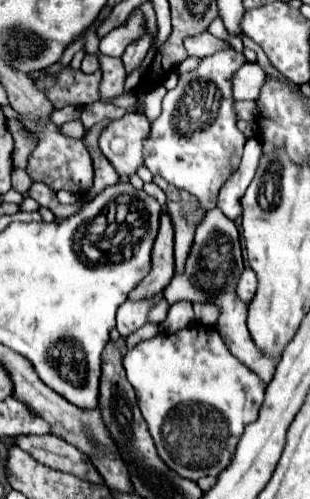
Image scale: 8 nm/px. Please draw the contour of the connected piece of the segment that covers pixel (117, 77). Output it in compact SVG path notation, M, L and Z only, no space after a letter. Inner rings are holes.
M98 56L100 58L100 68L104 70L104 78L100 84L102 100L104 98L116 98L124 94L124 80L126 80L126 68L120 58L108 58L108 56Z

